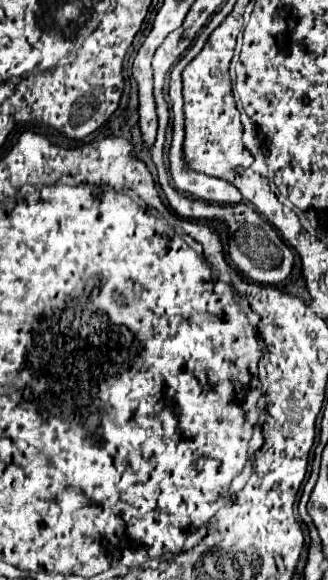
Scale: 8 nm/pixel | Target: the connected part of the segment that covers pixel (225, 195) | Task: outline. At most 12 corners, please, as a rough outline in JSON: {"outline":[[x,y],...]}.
{"outline":[[182,66],[170,70],[174,130],[170,176],[188,196],[216,204],[240,204],[240,192],[220,178],[184,168]]}

